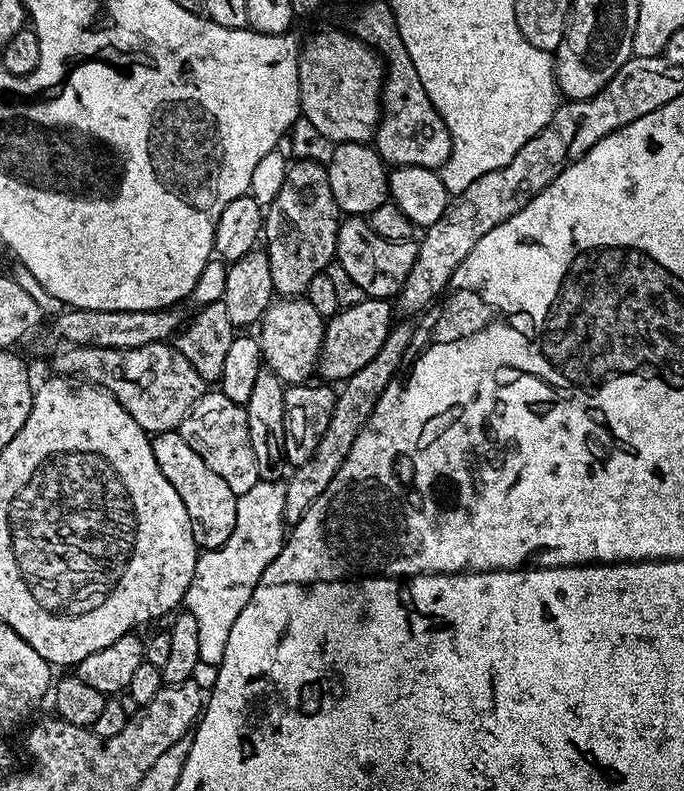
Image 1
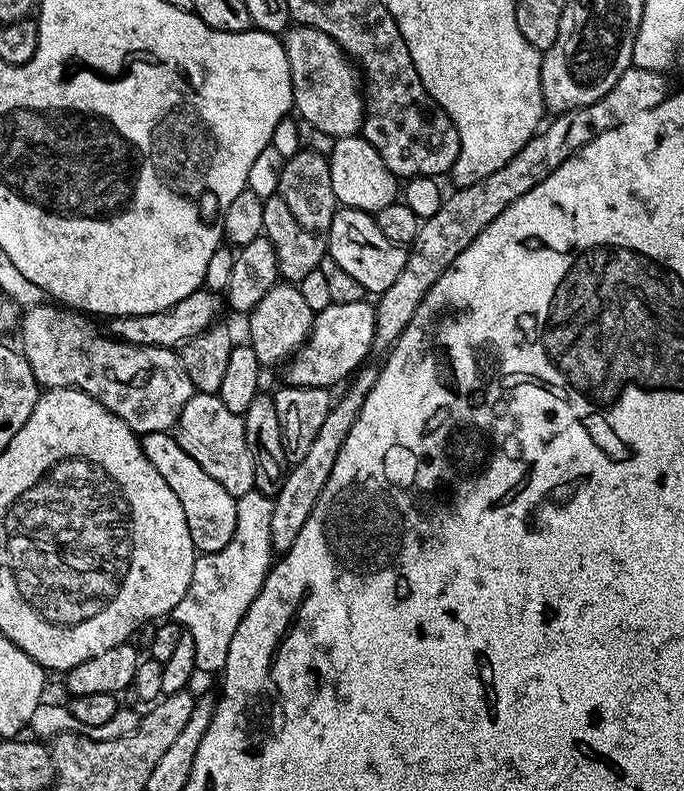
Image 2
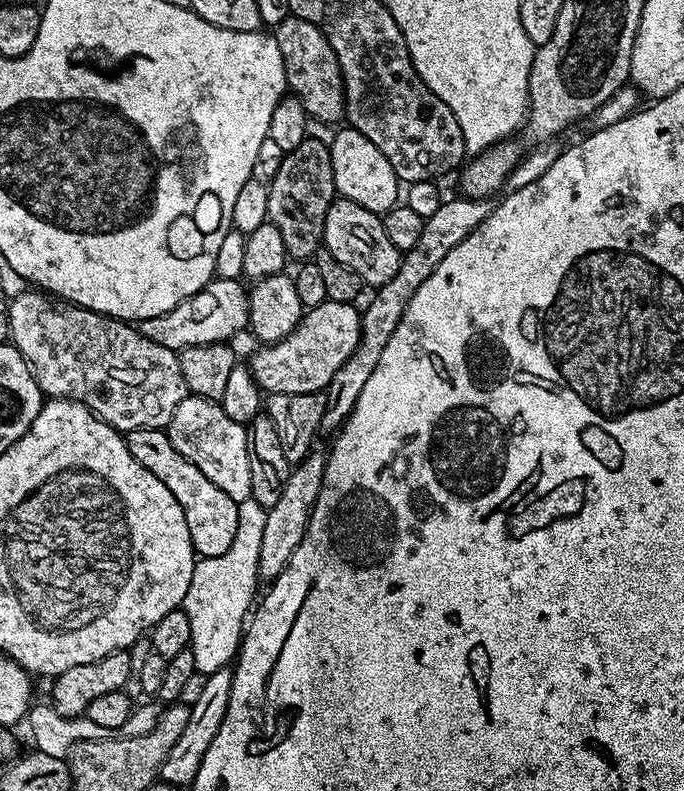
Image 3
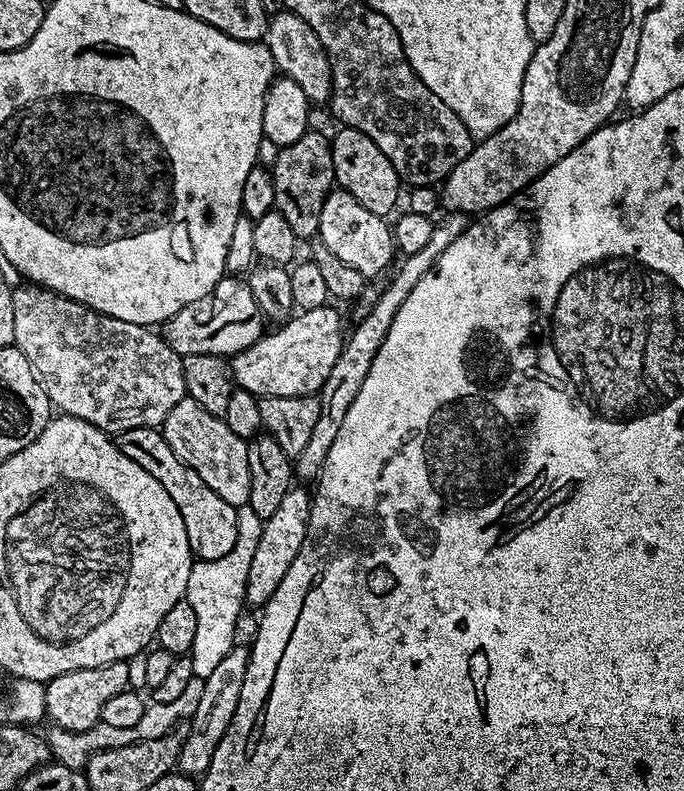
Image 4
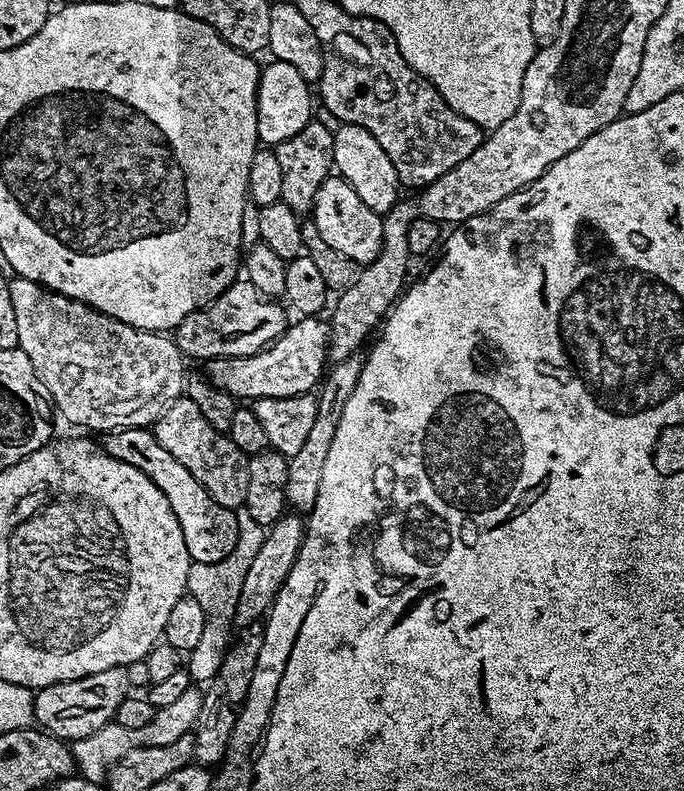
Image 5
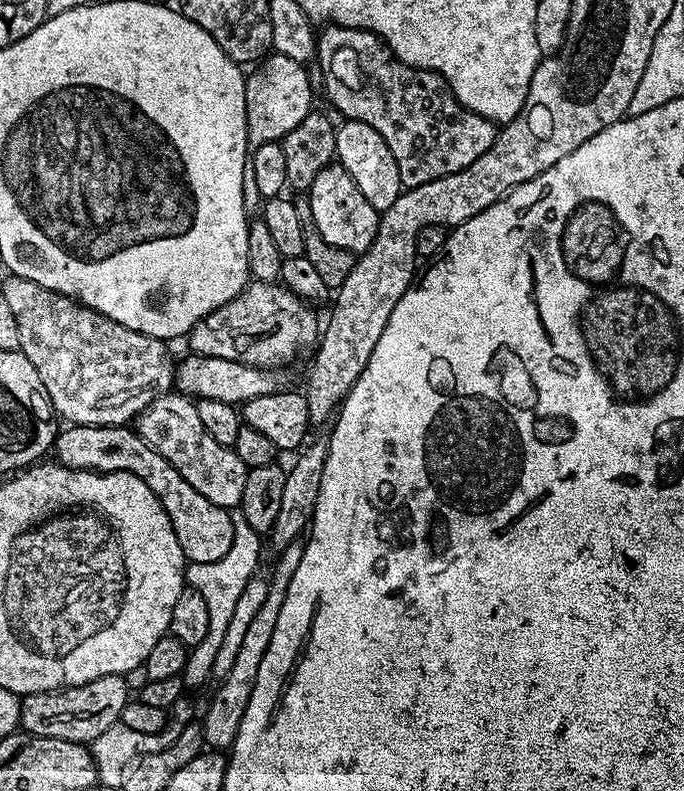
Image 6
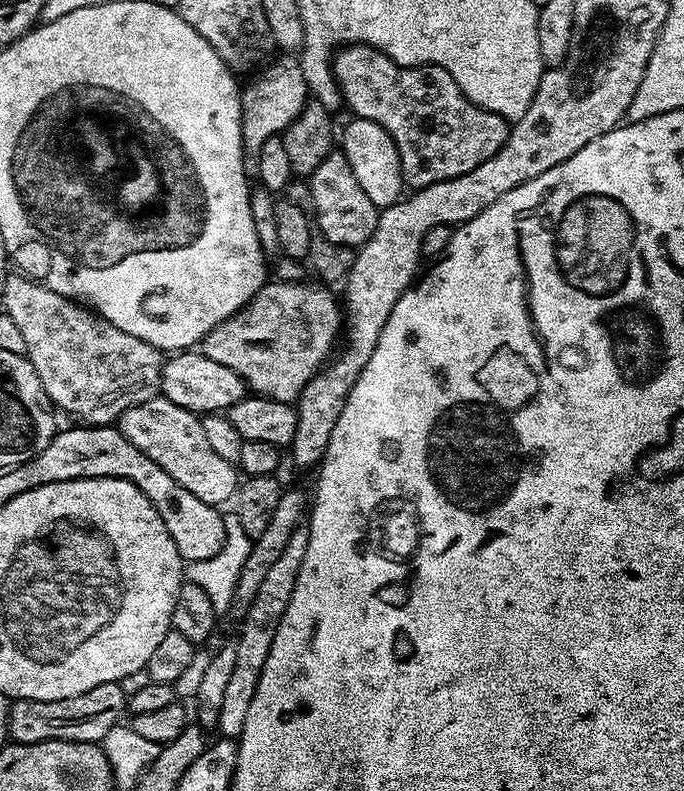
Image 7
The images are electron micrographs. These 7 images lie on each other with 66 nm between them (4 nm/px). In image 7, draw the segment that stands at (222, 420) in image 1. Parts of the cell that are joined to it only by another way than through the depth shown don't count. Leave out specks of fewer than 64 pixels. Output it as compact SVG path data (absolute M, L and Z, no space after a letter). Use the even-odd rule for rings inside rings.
M162 394L152 400L138 402L138 406L130 406L118 421L120 433L146 458L158 462L178 486L186 486L194 498L202 498L202 502L224 506L231 501L238 491L238 468L235 463L218 455L207 442L206 433L202 431L202 422L197 413L182 410L182 406L174 406Z

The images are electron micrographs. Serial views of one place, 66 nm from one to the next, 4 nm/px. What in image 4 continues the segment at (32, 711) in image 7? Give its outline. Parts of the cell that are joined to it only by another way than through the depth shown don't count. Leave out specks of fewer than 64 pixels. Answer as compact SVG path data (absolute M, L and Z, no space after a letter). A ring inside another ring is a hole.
M119 660L106 666L98 666L90 670L74 670L70 674L58 674L58 678L44 684L46 704L44 711L53 725L65 728L70 732L90 730L101 721L102 708L110 698L128 690L128 662Z

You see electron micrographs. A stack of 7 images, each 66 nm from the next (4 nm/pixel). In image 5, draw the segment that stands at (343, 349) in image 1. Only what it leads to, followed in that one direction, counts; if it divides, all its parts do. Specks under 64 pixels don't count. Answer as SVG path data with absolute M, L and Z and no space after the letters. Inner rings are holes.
M304 316L300 321L289 323L284 333L274 343L268 345L261 352L246 354L245 356L219 356L207 361L206 378L218 390L236 397L240 402L251 402L258 398L290 398L311 393L321 383L325 375L328 359L328 329L329 325L316 316Z

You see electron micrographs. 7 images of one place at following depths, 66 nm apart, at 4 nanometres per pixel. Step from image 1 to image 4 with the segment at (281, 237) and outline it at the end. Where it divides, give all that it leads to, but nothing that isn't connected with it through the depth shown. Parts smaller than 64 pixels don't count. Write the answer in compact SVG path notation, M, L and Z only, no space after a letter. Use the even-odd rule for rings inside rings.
M308 130L296 142L281 147L276 154L276 161L270 164L276 199L275 211L286 218L286 223L290 230L294 230L297 238L315 237L320 231L322 206L336 184L331 139Z

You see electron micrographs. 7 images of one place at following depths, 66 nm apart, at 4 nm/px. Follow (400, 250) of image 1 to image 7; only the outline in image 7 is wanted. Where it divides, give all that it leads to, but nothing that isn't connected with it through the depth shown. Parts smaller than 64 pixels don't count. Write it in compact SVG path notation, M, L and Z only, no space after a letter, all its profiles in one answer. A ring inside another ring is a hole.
M333 150L322 162L322 166L318 166L318 170L312 172L310 183L316 207L315 227L320 228L322 234L335 244L365 244L370 234L374 234L374 226L378 222L380 212L374 206L374 202L366 198L366 190L358 186L358 178L354 178L354 170L350 170L350 162L343 151Z

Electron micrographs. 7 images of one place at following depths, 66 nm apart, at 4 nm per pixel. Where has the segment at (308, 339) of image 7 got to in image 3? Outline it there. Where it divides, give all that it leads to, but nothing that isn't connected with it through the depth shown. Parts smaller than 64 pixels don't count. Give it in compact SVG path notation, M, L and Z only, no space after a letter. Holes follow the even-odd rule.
M213 278L198 294L178 302L174 310L139 321L138 331L150 342L158 342L158 346L166 346L175 353L190 346L231 341L235 332L248 328L248 292L243 286L239 279Z

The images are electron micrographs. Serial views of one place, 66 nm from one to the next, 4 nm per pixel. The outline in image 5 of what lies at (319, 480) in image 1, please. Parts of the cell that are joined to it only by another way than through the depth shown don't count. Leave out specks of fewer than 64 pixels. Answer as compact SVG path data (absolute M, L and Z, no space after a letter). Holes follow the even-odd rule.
M285 514L265 531L262 546L258 546L258 554L254 554L254 562L250 562L250 570L246 570L242 590L238 590L238 606L234 621L237 629L244 630L249 624L257 623L276 601L278 590L282 590L304 541L305 527L305 521L299 515Z

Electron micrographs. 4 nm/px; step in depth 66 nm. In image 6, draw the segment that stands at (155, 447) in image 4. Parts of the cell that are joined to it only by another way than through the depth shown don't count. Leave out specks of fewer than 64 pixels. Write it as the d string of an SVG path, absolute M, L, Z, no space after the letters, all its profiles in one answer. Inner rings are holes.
M95 424L68 426L65 432L63 429L57 435L54 441L55 452L55 459L66 468L84 468L87 472L129 472L142 478L142 482L146 482L146 486L150 486L150 490L154 490L154 494L162 502L174 526L174 534L184 551L185 561L193 564L218 562L218 558L222 558L222 554L230 550L230 542L234 542L232 512L229 509L214 506L214 502L202 498L202 494L198 494L198 490L194 490L194 486L190 486L190 482L186 482L186 478L182 478L182 474L178 474L178 470L174 470L174 466L170 466L170 462L166 462L166 458L162 458L162 454L158 454L158 450L151 448L131 427L97 426Z

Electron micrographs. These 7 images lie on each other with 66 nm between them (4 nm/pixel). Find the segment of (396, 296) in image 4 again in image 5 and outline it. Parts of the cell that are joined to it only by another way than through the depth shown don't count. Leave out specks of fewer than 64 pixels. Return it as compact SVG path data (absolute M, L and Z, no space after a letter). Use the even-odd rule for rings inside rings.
M352 355L337 363L332 369L323 377L319 385L316 396L318 414L314 414L310 435L306 438L304 445L299 448L298 454L288 457L286 505L296 514L312 512L318 502L318 485L322 482L322 469L326 466L326 454L330 454L330 442L334 442L338 422L342 422L342 410L346 410L346 402L350 394L354 394L354 386L358 386L358 378L364 369L364 356ZM332 369L334 369L333 372Z

